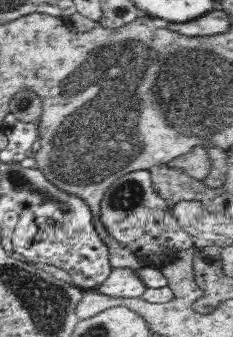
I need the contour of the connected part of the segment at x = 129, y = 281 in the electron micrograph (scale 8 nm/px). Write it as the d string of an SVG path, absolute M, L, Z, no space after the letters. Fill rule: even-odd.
M113 268L110 275L97 287L98 292L112 297L140 298L147 287L132 268Z

